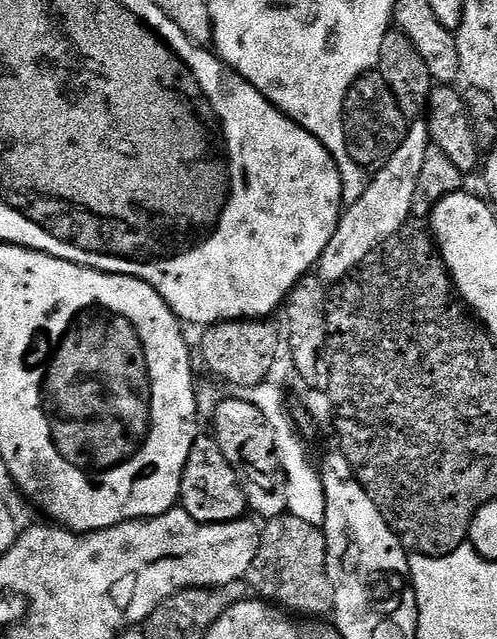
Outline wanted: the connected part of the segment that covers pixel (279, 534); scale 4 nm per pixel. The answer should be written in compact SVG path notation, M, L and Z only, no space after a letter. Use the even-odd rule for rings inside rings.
M282 515L272 518L264 526L261 546L247 574L252 588L264 600L290 614L310 613L310 618L321 619L333 612L333 584L327 575L327 543L318 526L303 519Z

